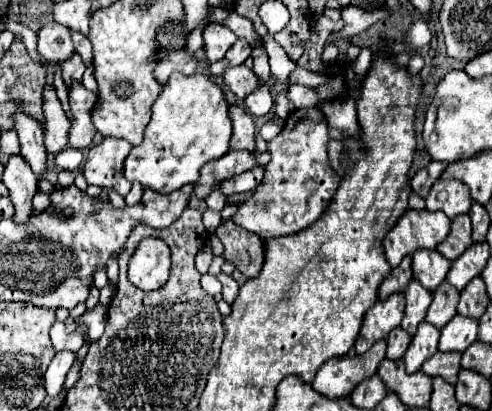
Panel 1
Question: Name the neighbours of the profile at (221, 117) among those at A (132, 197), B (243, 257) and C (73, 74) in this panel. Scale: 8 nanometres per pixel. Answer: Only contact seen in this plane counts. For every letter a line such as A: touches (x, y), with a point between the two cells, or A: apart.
A: touches (139, 183)
B: apart
C: apart

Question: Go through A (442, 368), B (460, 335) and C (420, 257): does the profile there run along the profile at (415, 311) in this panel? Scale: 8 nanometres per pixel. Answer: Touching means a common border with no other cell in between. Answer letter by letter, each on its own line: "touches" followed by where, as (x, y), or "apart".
A: apart
B: apart
C: touches (422, 285)

